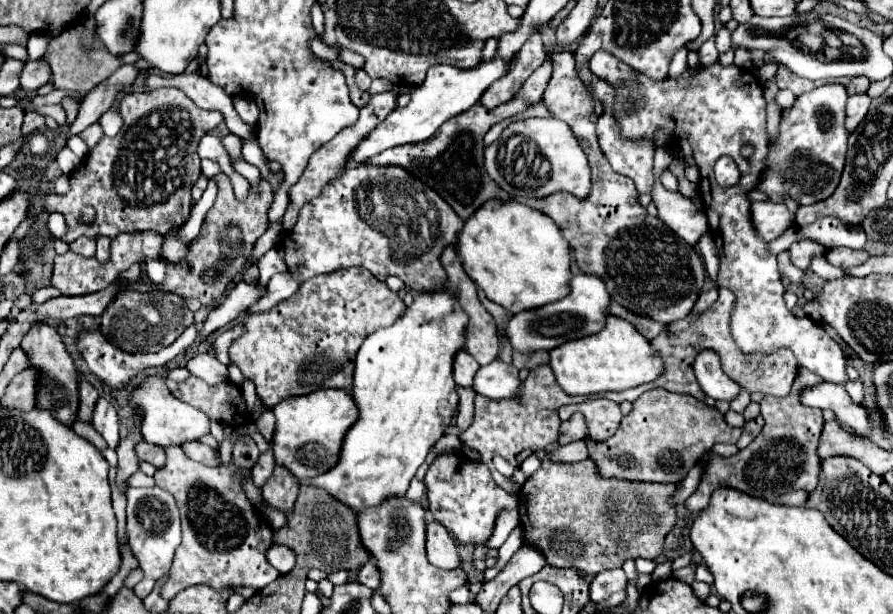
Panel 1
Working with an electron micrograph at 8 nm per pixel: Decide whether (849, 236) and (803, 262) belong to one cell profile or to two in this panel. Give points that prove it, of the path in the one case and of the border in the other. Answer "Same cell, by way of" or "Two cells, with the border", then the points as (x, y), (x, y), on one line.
Two cells, with the border (788, 250), (788, 248), (790, 248), (794, 242), (799, 242), (801, 239), (812, 239), (828, 248)

